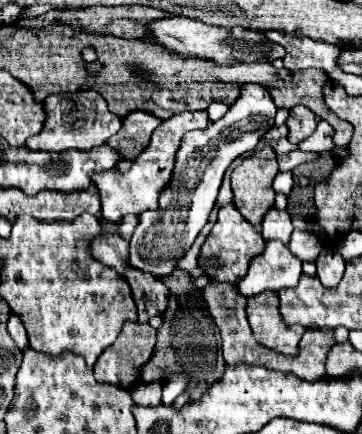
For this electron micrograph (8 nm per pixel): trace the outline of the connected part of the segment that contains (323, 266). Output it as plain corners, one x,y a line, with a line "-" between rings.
323,248
323,252
317,258
317,276
321,278
321,284
331,288
337,286
337,282
343,278
345,272
345,260
337,252
337,248

